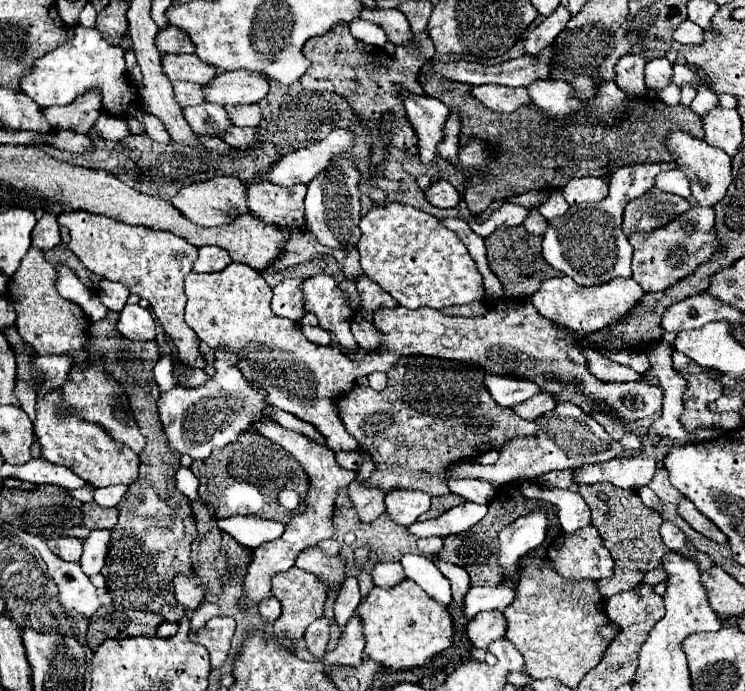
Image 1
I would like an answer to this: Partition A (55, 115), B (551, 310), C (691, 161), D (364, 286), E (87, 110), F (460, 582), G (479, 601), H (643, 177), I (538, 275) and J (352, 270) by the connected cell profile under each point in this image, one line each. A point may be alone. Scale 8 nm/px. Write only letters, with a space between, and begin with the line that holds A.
A E
B
C
D
F
G
H
I
J

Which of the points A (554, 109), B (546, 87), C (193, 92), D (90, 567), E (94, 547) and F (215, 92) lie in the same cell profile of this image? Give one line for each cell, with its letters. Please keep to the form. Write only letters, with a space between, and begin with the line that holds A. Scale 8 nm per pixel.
A B
C
D E
F

